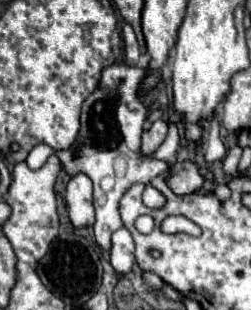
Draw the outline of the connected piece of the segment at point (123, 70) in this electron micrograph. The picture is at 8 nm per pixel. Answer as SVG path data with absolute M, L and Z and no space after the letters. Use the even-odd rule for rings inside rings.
M116 63L104 69L98 89L84 101L82 115L80 115L80 133L74 145L66 151L58 151L66 173L70 177L84 173L92 179L94 185L94 209L96 209L96 223L94 223L94 237L96 243L110 251L110 237L116 229L122 227L120 219L120 199L134 183L150 183L152 177L168 171L168 165L158 159L148 159L140 151L140 137L142 125L148 117L148 109L138 95L138 87L144 79L146 69L130 67L126 63ZM124 157L126 169L118 175L114 161Z

